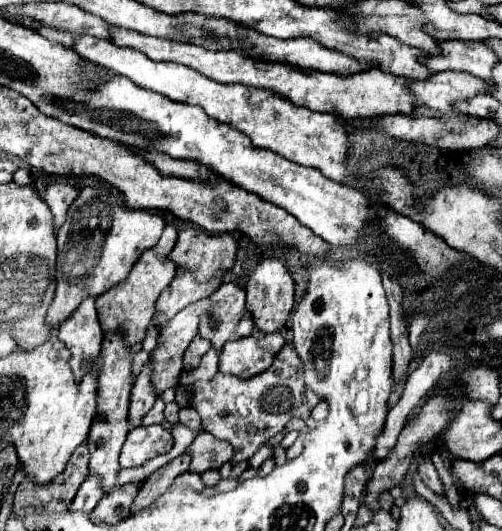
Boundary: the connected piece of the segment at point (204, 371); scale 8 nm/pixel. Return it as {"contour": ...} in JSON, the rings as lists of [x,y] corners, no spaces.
{"contour":[[[208,351],[202,357],[202,363],[200,363],[198,369],[182,375],[182,383],[192,385],[196,381],[210,381],[210,379],[214,379],[216,373],[218,373],[218,355],[214,351]]]}

